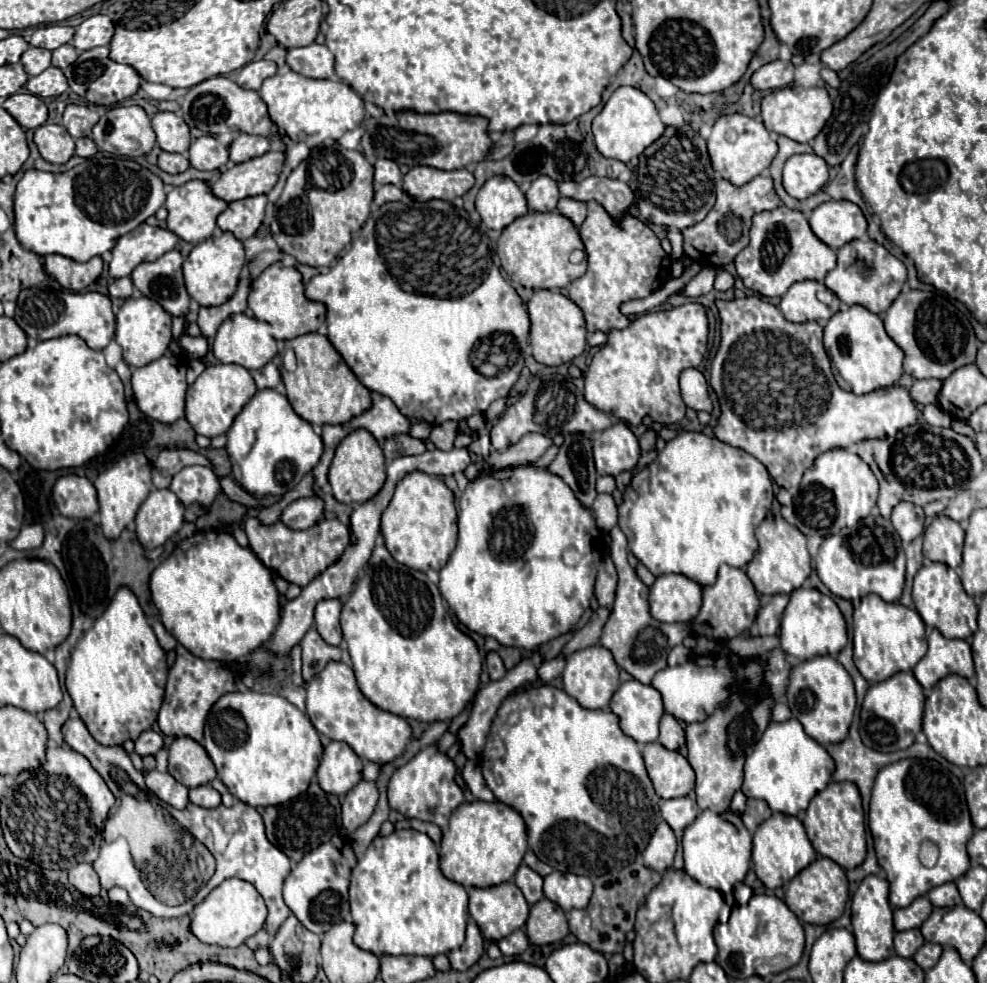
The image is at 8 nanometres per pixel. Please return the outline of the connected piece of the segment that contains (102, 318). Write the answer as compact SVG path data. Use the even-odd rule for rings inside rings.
M47 279L39 287L29 287L19 293L15 321L29 337L37 341L63 335L79 335L95 351L105 349L115 333L115 315L111 311L109 297L91 291L71 293L61 289L53 279Z

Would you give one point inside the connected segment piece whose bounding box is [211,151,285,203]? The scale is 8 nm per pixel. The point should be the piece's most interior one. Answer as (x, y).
(259, 175)

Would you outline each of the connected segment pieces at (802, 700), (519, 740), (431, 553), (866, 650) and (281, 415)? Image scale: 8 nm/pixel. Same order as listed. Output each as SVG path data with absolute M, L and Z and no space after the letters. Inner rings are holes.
M829 655L813 657L791 669L787 683L787 705L793 717L805 727L805 733L817 743L841 743L849 733L849 725L855 713L853 679L845 671L845 667L837 663L837 659Z
M541 685L541 687L529 687L529 689L519 689L513 695L509 695L503 705L497 711L497 717L491 725L491 733L487 739L487 745L483 749L481 755L481 769L483 769L483 777L487 781L487 787L493 791L493 795L497 797L497 801L513 807L525 821L527 825L527 837L529 837L529 847L533 849L533 853L547 865L551 865L557 871L563 873L573 873L573 875L581 875L581 877L599 877L599 875L607 875L611 871L621 871L627 865L631 865L639 853L645 851L661 815L659 815L659 797L653 791L653 785L647 777L645 765L643 765L643 757L639 753L639 745L629 739L621 727L619 727L619 719L611 713L611 711L591 711L591 709L583 709L579 707L579 703L569 697L563 689L551 687L551 685ZM561 849L561 857L555 857L555 851Z
M419 471L409 473L399 481L389 507L381 517L381 535L397 563L417 571L439 571L445 567L457 545L457 511L453 505L453 493L439 477Z
M859 593L853 595L853 599L846 599L853 604L853 645L855 645L855 665L859 673L869 683L879 683L889 679L891 675L899 671L911 671L913 665L927 653L927 635L925 635L925 623L919 617L915 609L903 607L901 603L885 603L879 595L867 595L859 597Z
M257 391L253 399L241 409L231 429L227 431L225 445L233 479L255 497L281 497L287 487L281 483L281 471L289 471L293 475L307 475L319 463L323 453L323 441L311 425L301 419L287 397L277 391Z

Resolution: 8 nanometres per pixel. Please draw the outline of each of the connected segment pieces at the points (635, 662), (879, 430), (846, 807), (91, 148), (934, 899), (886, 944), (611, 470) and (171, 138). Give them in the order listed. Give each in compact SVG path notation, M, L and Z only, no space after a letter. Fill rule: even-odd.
M613 527L609 531L609 537L611 537L609 555L619 573L619 587L617 587L617 597L615 597L615 613L611 607L611 615L603 627L599 643L613 653L619 669L627 671L633 679L649 685L653 675L667 667L667 653L671 651L671 647L679 645L679 625L663 623L663 633L661 633L661 623L649 615L649 603L647 603L649 587L645 587L637 579L635 569L629 567L627 563L627 538L619 527Z
M759 297L721 301L717 307L721 317L721 343L711 363L709 383L717 393L721 415L713 433L719 441L757 457L779 487L799 487L803 471L813 465L817 455L829 449L845 449L865 439L887 439L919 421L921 411L907 387L891 385L867 395L853 395L851 391L841 389L835 383L829 357L823 349L823 327L819 323L785 321L775 305L765 303Z
M831 781L825 791L817 793L809 809L803 815L803 825L807 831L807 837L811 845L815 847L817 853L823 857L833 859L837 865L843 869L855 869L857 865L863 863L867 855L867 845L865 845L865 823L863 823L863 807L861 807L861 797L857 791L855 783L843 781L835 783Z
M91 137L77 139L75 143L77 143L77 151L75 151L75 153L77 153L79 157L85 157L85 159L87 159L87 157L93 157L93 155L97 153L97 145L93 143L93 139L91 139Z
M945 883L941 887L933 887L933 891L929 891L927 897L933 903L933 907L955 907L955 905L961 905L961 897L959 897L959 891L957 891L955 883Z
M869 875L861 881L851 899L853 935L857 941L857 953L865 961L881 961L893 955L893 911L889 905L889 883L877 875Z
M617 421L593 435L593 457L599 475L615 477L623 471L631 471L637 465L641 451L631 429Z
M157 113L153 117L153 131L157 133L157 145L169 153L185 155L191 145L187 123L177 113Z

